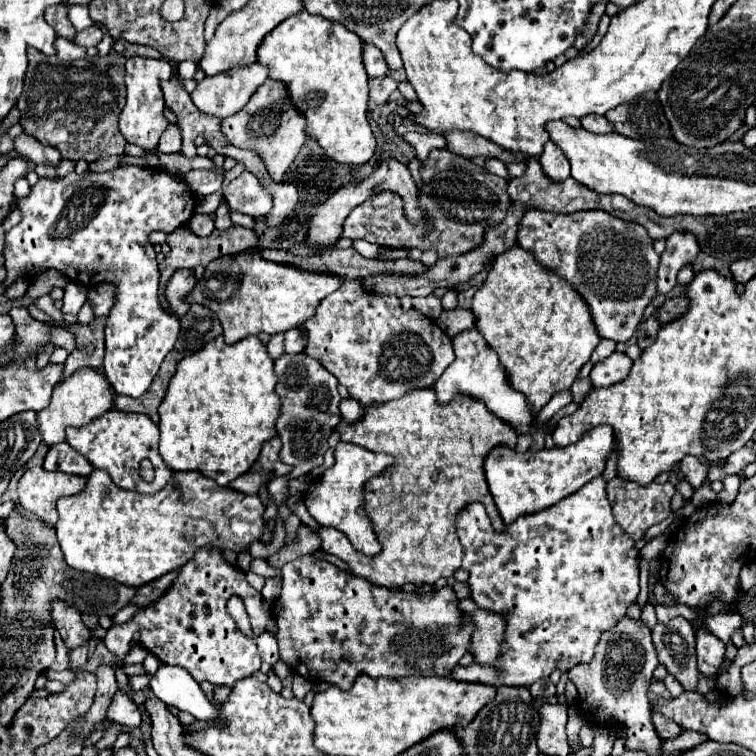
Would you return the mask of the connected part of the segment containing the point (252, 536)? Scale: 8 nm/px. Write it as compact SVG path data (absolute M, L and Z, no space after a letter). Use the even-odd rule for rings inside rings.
M94 469L88 475L88 483L84 491L80 491L74 497L62 497L56 507L60 515L56 523L56 533L58 533L60 547L64 551L66 563L78 571L88 571L88 573L114 579L118 583L132 585L132 587L142 587L166 575L168 571L180 569L194 557L196 545L198 549L216 547L220 551L226 551L226 549L232 549L238 553L246 551L252 541L262 537L264 511L266 511L258 495L246 495L230 487L218 487L212 479L200 475L198 471L186 471L186 473L176 471L172 479L160 491L152 495L142 495L142 493L116 487L110 481L108 473L100 469ZM234 519L248 521L250 531L246 535L236 535L232 529Z

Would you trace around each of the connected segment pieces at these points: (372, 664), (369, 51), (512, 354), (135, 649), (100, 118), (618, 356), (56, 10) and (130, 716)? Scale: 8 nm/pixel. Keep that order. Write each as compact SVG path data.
M304 555L300 559L294 559L290 563L286 563L282 567L282 593L280 597L274 601L272 605L272 617L278 625L278 645L280 645L280 659L292 667L298 675L302 675L302 671L306 671L306 677L310 679L320 679L320 681L328 681L332 685L338 685L340 689L348 689L352 687L354 679L358 675L370 675L370 677L406 677L406 675L436 675L436 677L446 677L450 675L450 671L454 669L454 665L458 665L458 661L464 657L464 653L468 653L468 631L472 631L472 627L464 627L464 631L460 631L460 623L464 623L464 615L460 615L460 599L456 597L452 587L442 587L436 589L432 593L410 593L410 591L392 591L392 589L384 589L384 587L376 587L376 583L368 583L368 579L352 575L348 571L342 571L340 567L316 559L314 555Z
M366 43L364 45L364 65L368 77L386 77L390 73L388 65L384 63L384 55L380 53L378 47Z
M512 247L496 257L484 285L472 297L472 313L476 319L474 327L482 333L488 347L496 351L508 383L528 399L532 415L538 415L556 393L566 391L574 383L580 367L590 361L590 355L600 341L598 331L590 323L590 313L584 299L576 295L564 279L540 267L534 257L520 247Z
M134 643L134 645L132 645L132 649L130 649L130 653L126 655L126 659L124 659L122 663L124 663L124 665L142 663L142 661L146 659L146 655L148 655L148 651L144 651L144 647L140 647L140 643Z
M34 47L28 49L28 71L24 79L24 93L18 99L20 109L20 125L24 133L36 137L40 143L48 143L56 147L62 159L72 161L96 161L108 155L124 153L124 137L118 129L118 115L126 103L126 85L124 85L124 57L118 53L110 53L108 57L96 59L78 59L78 61L60 61L56 55L48 57Z
M614 351L610 357L606 357L604 361L594 363L592 373L590 373L590 381L592 385L598 387L608 387L614 385L618 381L622 381L632 367L632 359L626 353L618 353Z
M60 5L60 7L50 7L46 11L46 21L54 27L54 31L60 35L60 37L66 37L66 39L72 39L74 37L74 29L68 21L68 13L66 13L66 5Z
M118 691L114 697L112 697L112 703L108 707L108 713L106 713L106 719L112 721L112 723L118 723L122 725L124 729L130 729L134 725L138 725L140 721L140 713L138 713L138 707L136 703L122 691Z

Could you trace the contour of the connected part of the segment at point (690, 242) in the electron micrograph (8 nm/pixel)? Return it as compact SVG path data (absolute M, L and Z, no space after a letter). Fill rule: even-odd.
M676 231L666 239L666 249L660 255L660 269L658 269L658 293L666 295L676 285L676 273L694 261L700 247L692 233Z

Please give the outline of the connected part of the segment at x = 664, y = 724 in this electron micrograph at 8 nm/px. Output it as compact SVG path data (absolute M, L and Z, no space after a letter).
M654 713L654 715L652 715L652 723L654 723L656 733L660 735L660 739L672 739L672 737L676 737L680 731L684 731L680 725L676 725L674 721L666 719L666 717L660 715L660 713Z

